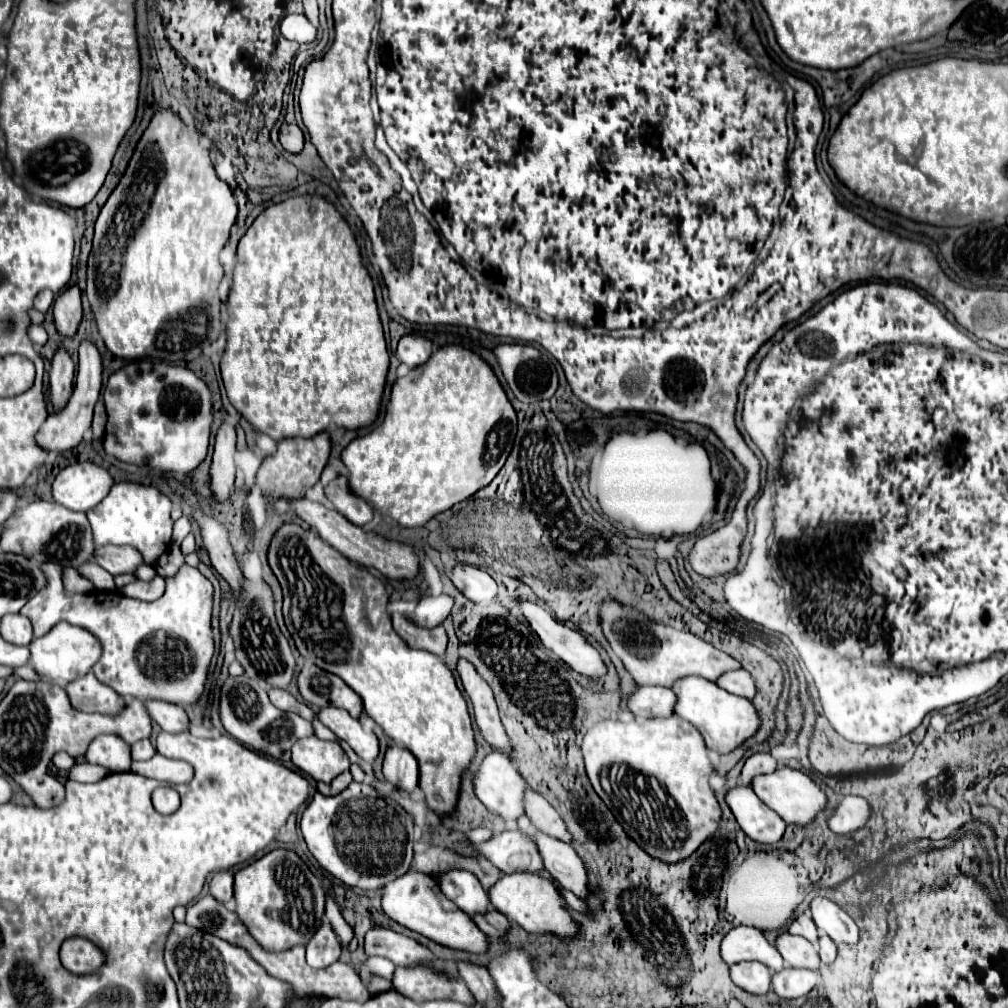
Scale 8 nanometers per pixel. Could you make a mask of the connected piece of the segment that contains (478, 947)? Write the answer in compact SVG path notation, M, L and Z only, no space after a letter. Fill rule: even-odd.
M411 868L405 875L397 877L395 881L387 883L381 895L381 907L387 917L397 921L399 925L417 931L425 935L427 939L433 939L441 945L461 949L467 953L485 953L487 951L487 937L481 933L481 929L469 919L467 913L463 913L453 901L449 901L441 889L437 887L433 875L425 875Z

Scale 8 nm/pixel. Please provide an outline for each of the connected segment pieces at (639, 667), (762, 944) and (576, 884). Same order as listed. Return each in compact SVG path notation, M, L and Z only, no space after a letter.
M607 597L607 601L599 603L599 619L603 635L609 641L613 653L623 661L625 669L631 673L637 685L671 687L675 679L687 675L699 675L709 681L715 681L725 671L741 667L739 661L715 649L701 637L689 631L677 631L663 623L653 623L643 611L631 609L629 605L623 605L613 597Z
M735 927L721 943L721 957L727 965L741 961L759 961L771 971L783 969L783 959L757 927Z
M527 815L515 819L517 829L527 835L535 847L539 849L545 869L569 891L573 891L577 897L587 897L587 871L583 867L583 861L577 857L575 849L567 845L565 841L559 841L555 837L545 837L545 833L539 833L535 825L531 825L531 819Z

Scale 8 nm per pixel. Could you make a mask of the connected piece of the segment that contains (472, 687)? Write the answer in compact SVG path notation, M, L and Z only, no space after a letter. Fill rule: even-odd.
M459 659L457 671L461 675L461 683L465 687L465 693L469 695L469 699L473 703L475 721L477 721L477 727L479 727L481 735L485 737L485 741L493 749L501 751L503 755L507 755L511 759L511 763L515 763L513 761L513 747L511 747L511 741L509 741L509 737L507 737L507 733L503 729L503 723L499 719L497 703L495 703L491 687L475 671L475 667L465 659Z

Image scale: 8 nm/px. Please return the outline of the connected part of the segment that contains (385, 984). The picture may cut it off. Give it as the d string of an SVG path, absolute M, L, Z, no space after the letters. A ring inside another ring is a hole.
M373 977L367 984L367 989L372 995L379 994L391 989L392 982L380 977Z

